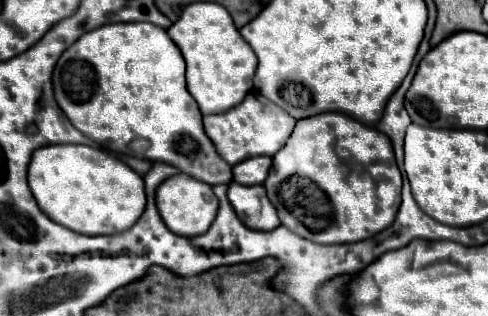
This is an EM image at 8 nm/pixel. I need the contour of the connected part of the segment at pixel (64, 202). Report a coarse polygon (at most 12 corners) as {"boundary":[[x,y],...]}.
{"boundary":[[35,150],[27,182],[53,222],[125,232],[143,178],[107,150]]}

